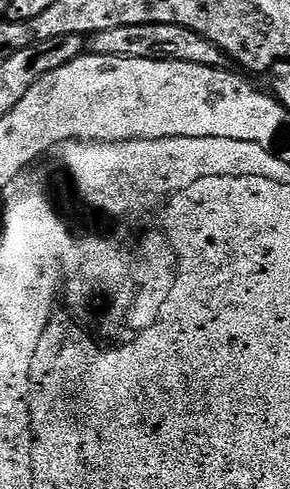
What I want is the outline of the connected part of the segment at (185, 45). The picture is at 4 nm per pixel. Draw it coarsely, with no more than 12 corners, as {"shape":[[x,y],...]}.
{"shape":[[167,22],[91,38],[95,56],[225,68],[229,53]]}

